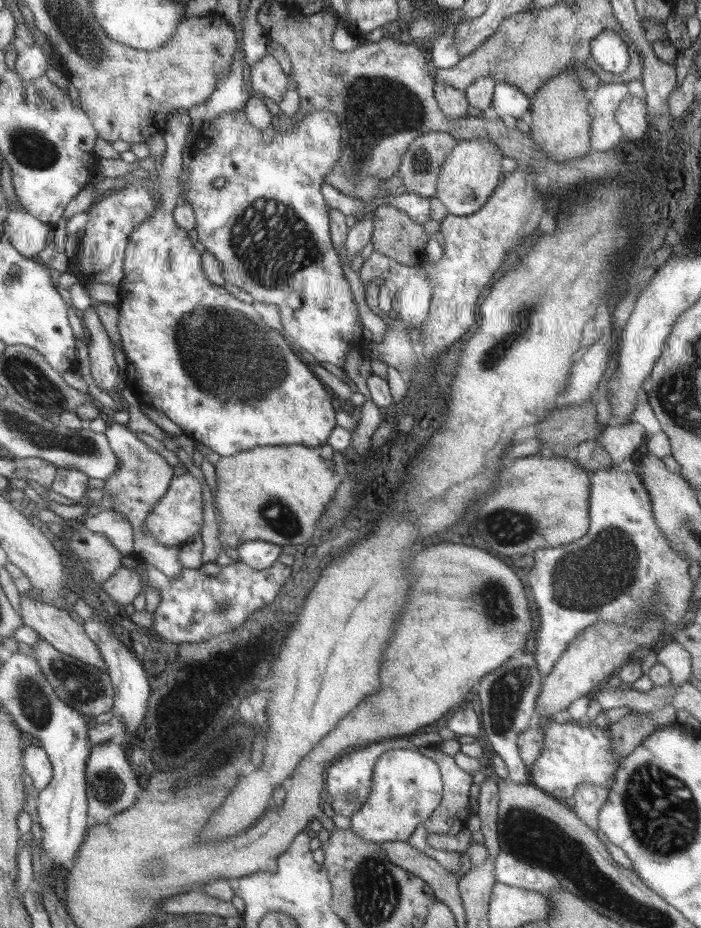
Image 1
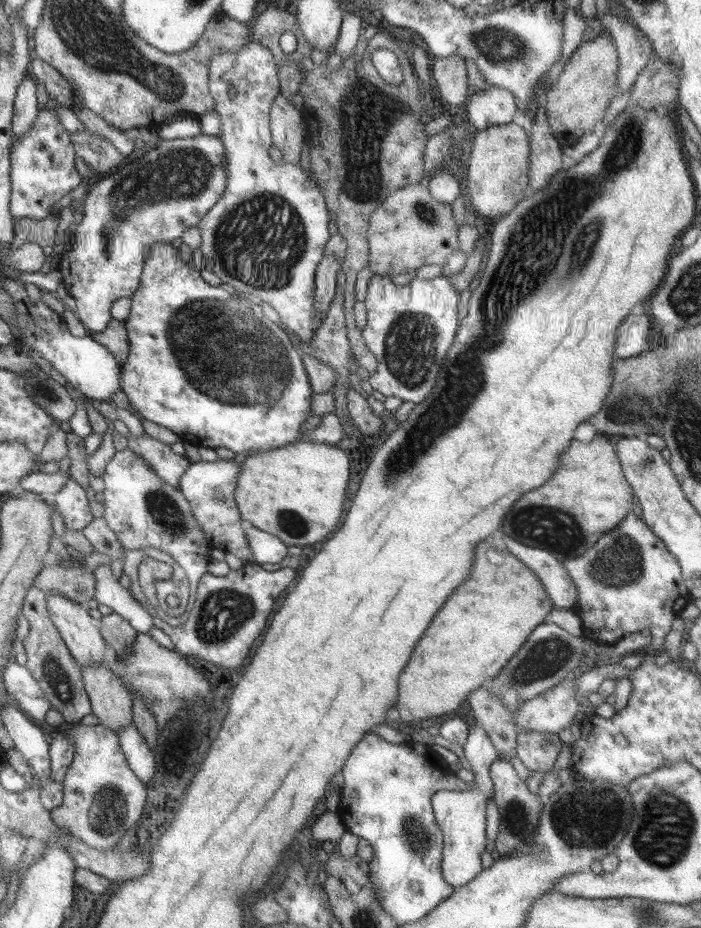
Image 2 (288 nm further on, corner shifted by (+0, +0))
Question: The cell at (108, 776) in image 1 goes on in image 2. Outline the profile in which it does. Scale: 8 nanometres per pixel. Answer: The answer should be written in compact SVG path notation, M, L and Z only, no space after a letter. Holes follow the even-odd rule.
M65 726L59 730L73 744L73 762L65 770L61 788L63 802L51 810L51 820L69 836L79 838L93 850L111 850L111 846L141 818L145 788L121 750L119 736L105 726Z

